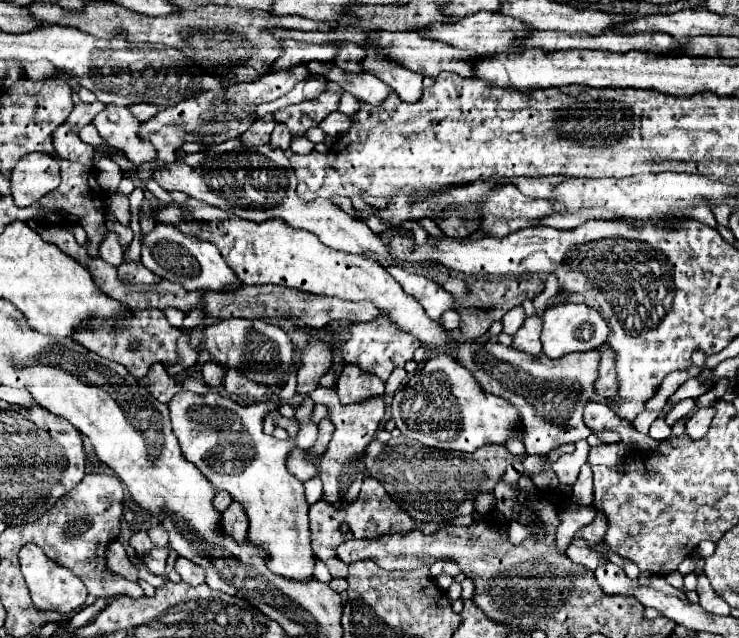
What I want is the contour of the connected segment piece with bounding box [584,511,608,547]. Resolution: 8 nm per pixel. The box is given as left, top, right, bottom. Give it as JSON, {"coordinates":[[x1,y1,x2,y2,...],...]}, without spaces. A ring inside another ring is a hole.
{"coordinates":[[598,511,598,515,594,517,594,521,590,523,590,525,586,525,584,527,584,539,588,541,588,545,592,547,598,539,602,539,604,537,604,533,606,533,606,517]]}

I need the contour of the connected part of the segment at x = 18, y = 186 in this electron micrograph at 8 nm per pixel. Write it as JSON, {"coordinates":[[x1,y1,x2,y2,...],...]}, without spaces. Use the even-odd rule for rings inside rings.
{"coordinates":[[28,153,10,175,10,189,18,207,28,207,60,185,60,161,48,153]]}

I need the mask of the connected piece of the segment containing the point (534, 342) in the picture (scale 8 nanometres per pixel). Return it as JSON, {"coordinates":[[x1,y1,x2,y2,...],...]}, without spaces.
{"coordinates":[[538,315,528,317,524,321,524,325,518,329,518,333,514,335,514,349,532,353,532,355,540,355,542,353,542,343,540,343,540,331,542,331,542,319]]}

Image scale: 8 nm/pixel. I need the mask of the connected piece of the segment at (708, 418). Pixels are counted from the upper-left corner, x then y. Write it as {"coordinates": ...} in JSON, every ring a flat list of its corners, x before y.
{"coordinates":[[704,407,704,409,696,411,696,415,692,415,692,417,688,419,688,423,694,423,694,437,692,437,692,439,698,441,698,439,702,439,702,437,708,433,714,413,716,413,714,407]]}

